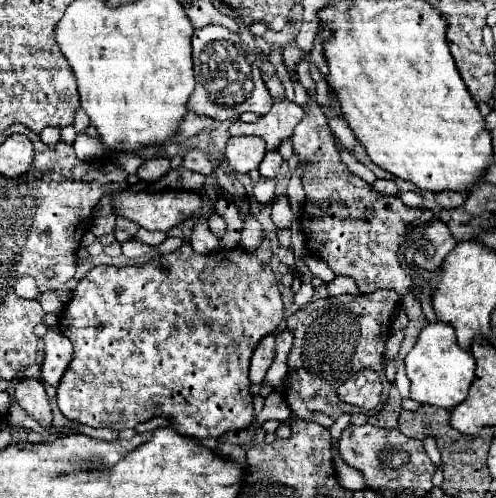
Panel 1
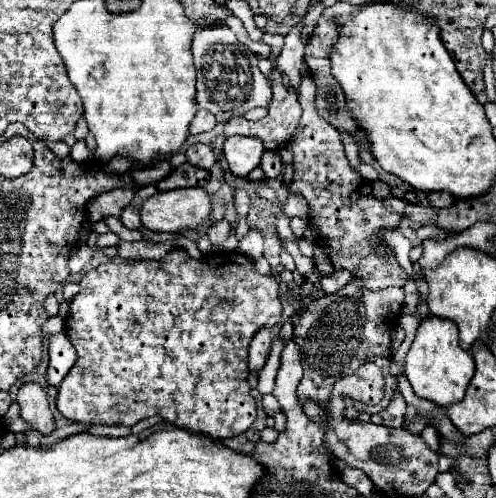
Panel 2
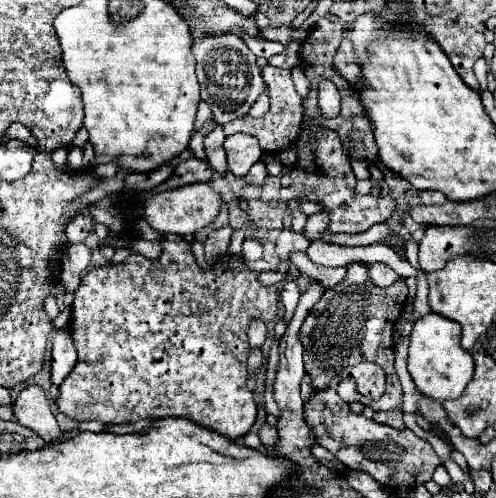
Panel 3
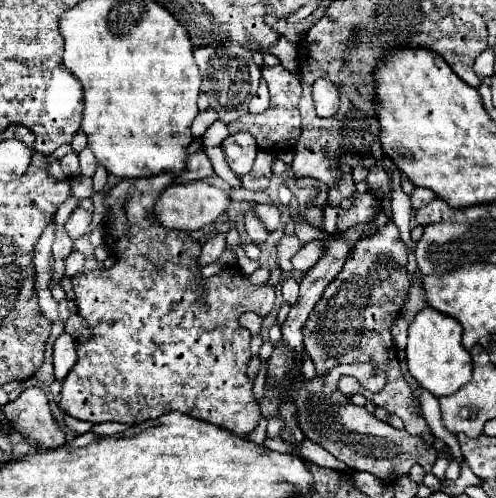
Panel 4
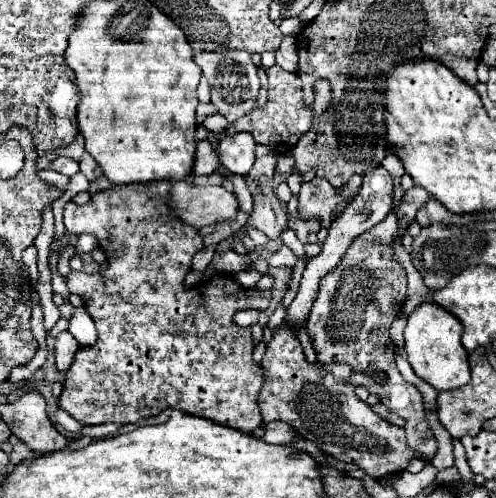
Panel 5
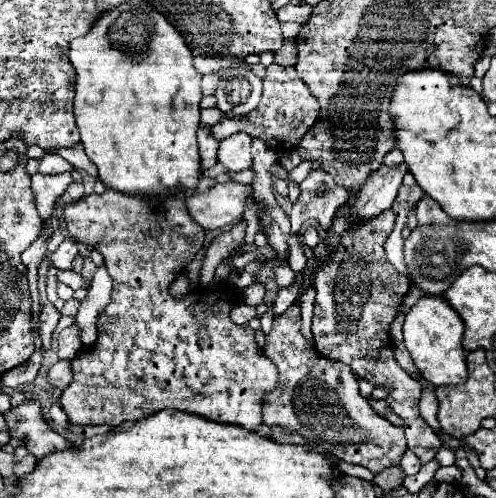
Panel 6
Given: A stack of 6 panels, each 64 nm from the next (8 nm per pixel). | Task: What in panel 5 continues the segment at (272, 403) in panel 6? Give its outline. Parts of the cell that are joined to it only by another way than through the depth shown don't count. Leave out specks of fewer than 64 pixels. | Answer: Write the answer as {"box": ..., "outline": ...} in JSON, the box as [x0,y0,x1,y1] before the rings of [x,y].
{"box":[258,324,428,480],"outline":[[[286,324],[280,326],[268,344],[262,358],[262,368],[264,386],[260,390],[258,406],[264,424],[272,420],[284,420],[296,428],[302,438],[314,442],[322,452],[334,456],[340,462],[356,464],[368,476],[378,480],[392,476],[388,472],[404,472],[408,462],[414,458],[428,462],[428,458],[408,446],[404,428],[382,420],[366,402],[356,398],[352,386],[344,384],[344,380],[352,374],[348,364],[308,364],[300,342],[296,340],[294,332],[286,328]]]}

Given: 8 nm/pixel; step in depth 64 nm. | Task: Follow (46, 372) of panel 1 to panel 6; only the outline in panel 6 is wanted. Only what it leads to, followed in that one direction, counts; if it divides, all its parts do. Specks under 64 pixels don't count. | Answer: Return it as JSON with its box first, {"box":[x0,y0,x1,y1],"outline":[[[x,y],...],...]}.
{"box":[58,326,82,360],"outline":[[[68,326],[60,332],[58,336],[58,358],[60,360],[72,360],[82,348],[80,336],[78,336],[78,328],[76,326]]]}

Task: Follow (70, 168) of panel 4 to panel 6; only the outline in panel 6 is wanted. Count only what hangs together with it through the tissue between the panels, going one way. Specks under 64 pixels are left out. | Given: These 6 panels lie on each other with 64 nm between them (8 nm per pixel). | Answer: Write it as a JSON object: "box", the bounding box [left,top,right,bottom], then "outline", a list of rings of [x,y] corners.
{"box":[38,154,74,174],"outline":[[[46,154],[40,160],[40,168],[38,168],[38,172],[42,172],[42,174],[62,174],[62,172],[72,172],[72,170],[74,170],[74,166],[58,154]]]}

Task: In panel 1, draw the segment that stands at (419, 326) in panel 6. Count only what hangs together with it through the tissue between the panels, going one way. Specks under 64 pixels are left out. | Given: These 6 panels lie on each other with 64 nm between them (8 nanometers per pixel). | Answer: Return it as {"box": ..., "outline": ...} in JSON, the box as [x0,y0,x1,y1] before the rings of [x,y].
{"box":[406,324,474,410],"outline":[[[428,324],[418,340],[416,346],[406,356],[406,374],[410,378],[410,398],[418,404],[440,406],[452,410],[460,402],[466,400],[470,384],[474,380],[474,358],[468,350],[462,350],[456,344],[456,336],[452,326],[448,324]]]}

